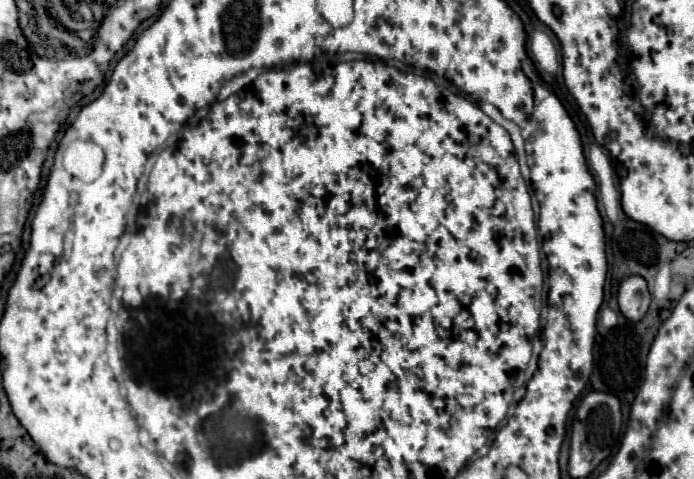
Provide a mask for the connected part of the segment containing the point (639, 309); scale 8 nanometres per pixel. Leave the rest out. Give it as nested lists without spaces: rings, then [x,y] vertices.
[[[629,276],[619,286],[619,310],[627,320],[641,320],[651,304],[651,294],[647,290],[647,282],[643,276]]]

